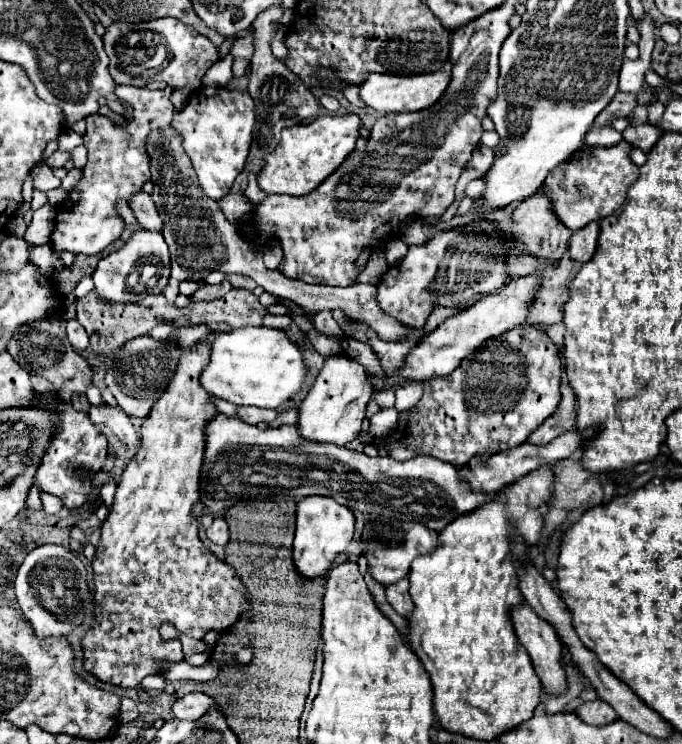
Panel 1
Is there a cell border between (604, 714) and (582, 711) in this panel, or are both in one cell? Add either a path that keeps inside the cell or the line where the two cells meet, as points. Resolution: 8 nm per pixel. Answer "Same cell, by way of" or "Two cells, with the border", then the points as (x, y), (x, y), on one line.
Same cell, by way of (593, 715)

